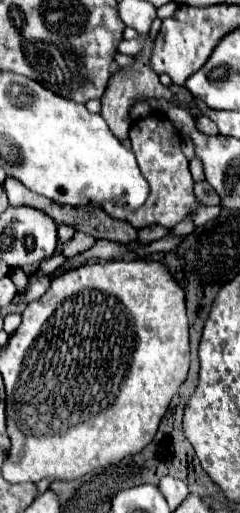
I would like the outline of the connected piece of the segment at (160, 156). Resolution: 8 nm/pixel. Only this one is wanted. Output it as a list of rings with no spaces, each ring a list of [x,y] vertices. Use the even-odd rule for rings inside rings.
[[[164,114],[140,118],[130,128],[130,140],[132,140],[132,152],[136,154],[138,166],[150,184],[150,198],[136,212],[128,212],[118,204],[106,204],[104,208],[112,218],[126,220],[136,228],[144,228],[144,224],[148,224],[148,226],[160,224],[164,228],[174,228],[190,212],[194,212],[194,224],[196,226],[204,226],[208,220],[214,220],[220,214],[220,206],[200,206],[196,202],[194,192],[192,192],[194,180],[190,176],[190,170],[188,170],[188,158],[180,150],[180,134],[168,122],[168,118]],[[152,132],[154,132],[154,136],[150,136]]]

